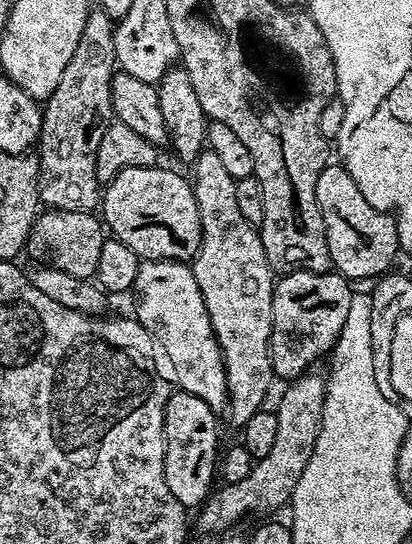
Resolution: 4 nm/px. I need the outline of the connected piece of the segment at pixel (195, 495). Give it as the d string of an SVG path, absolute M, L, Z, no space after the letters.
M176 389L166 401L164 414L166 485L185 509L193 509L192 507L196 506L199 508L207 503L213 494L212 478L215 480L218 475L218 452L221 450L220 427L216 424L216 419L218 419L217 412L212 411L210 405L202 401L202 397L194 397L194 393Z

